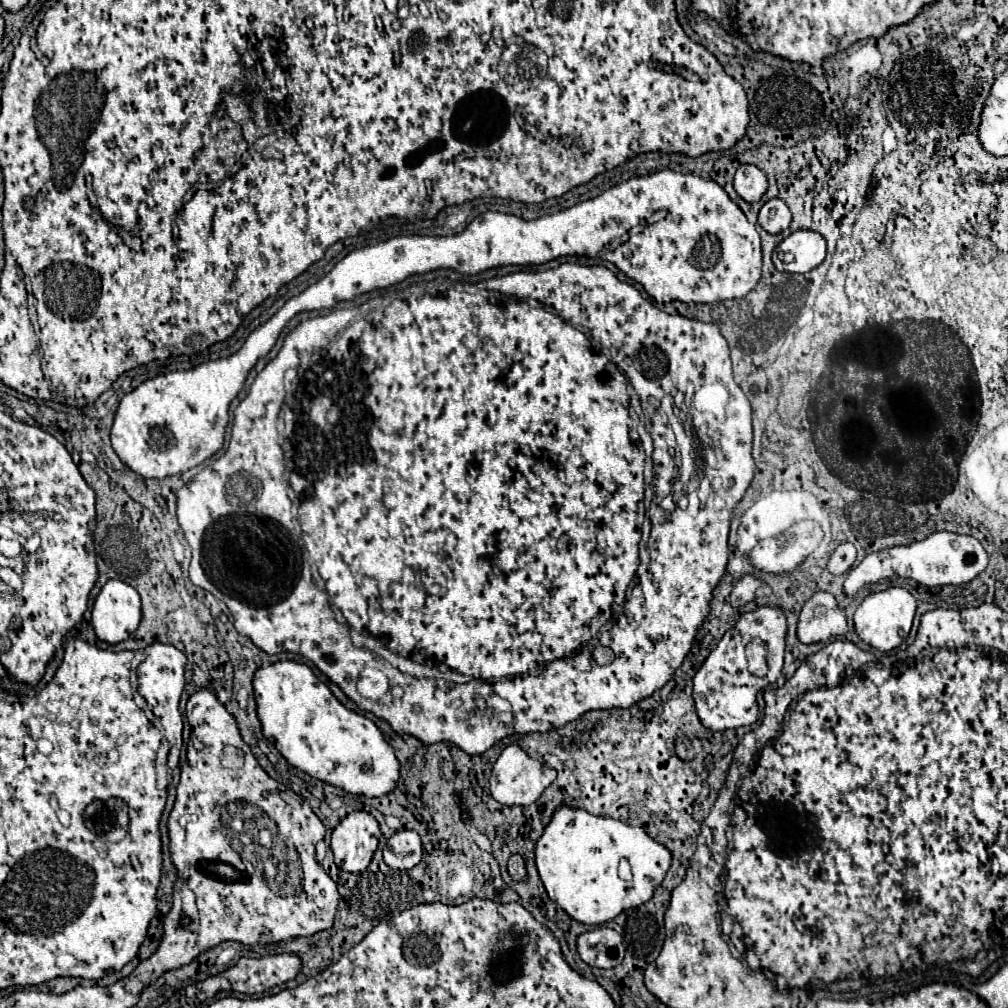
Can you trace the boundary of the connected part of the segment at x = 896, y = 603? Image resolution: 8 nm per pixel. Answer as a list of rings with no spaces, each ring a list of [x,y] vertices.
[[[890,587],[886,591],[872,593],[858,605],[854,613],[856,633],[864,643],[872,645],[878,651],[892,651],[908,637],[914,613],[916,613],[916,599],[902,587]]]

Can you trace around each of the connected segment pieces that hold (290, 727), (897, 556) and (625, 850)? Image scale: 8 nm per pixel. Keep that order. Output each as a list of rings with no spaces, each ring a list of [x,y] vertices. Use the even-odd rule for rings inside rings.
[[[284,659],[258,667],[252,677],[252,687],[264,737],[274,743],[274,747],[284,755],[290,765],[312,775],[314,779],[326,781],[354,795],[382,797],[396,787],[396,781],[400,777],[400,765],[380,729],[368,717],[346,709],[308,665]]]
[[[936,531],[922,541],[910,545],[896,545],[866,555],[858,567],[852,567],[848,571],[848,577],[844,581],[844,593],[852,597],[862,585],[874,583],[884,577],[908,577],[926,587],[962,585],[972,581],[978,573],[982,573],[986,565],[988,565],[988,555],[976,537],[958,535],[950,531]]]
[[[568,805],[556,809],[534,853],[548,897],[584,925],[602,925],[622,911],[652,899],[672,863],[672,853],[642,827],[632,827],[612,817],[598,817],[586,809]],[[622,857],[628,859],[632,867],[634,879],[630,883],[624,883],[616,871]]]

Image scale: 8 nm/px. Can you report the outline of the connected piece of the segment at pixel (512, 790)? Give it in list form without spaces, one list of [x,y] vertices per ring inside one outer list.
[[[510,745],[500,753],[498,761],[494,763],[492,777],[490,777],[490,793],[502,805],[510,805],[510,807],[520,805],[520,807],[524,807],[524,805],[534,803],[554,779],[556,779],[556,769],[528,757],[528,753],[522,747]]]

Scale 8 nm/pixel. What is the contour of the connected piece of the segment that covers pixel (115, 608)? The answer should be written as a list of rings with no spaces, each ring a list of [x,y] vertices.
[[[108,581],[92,607],[92,625],[98,639],[106,643],[126,641],[140,625],[142,605],[136,589],[124,581]]]

